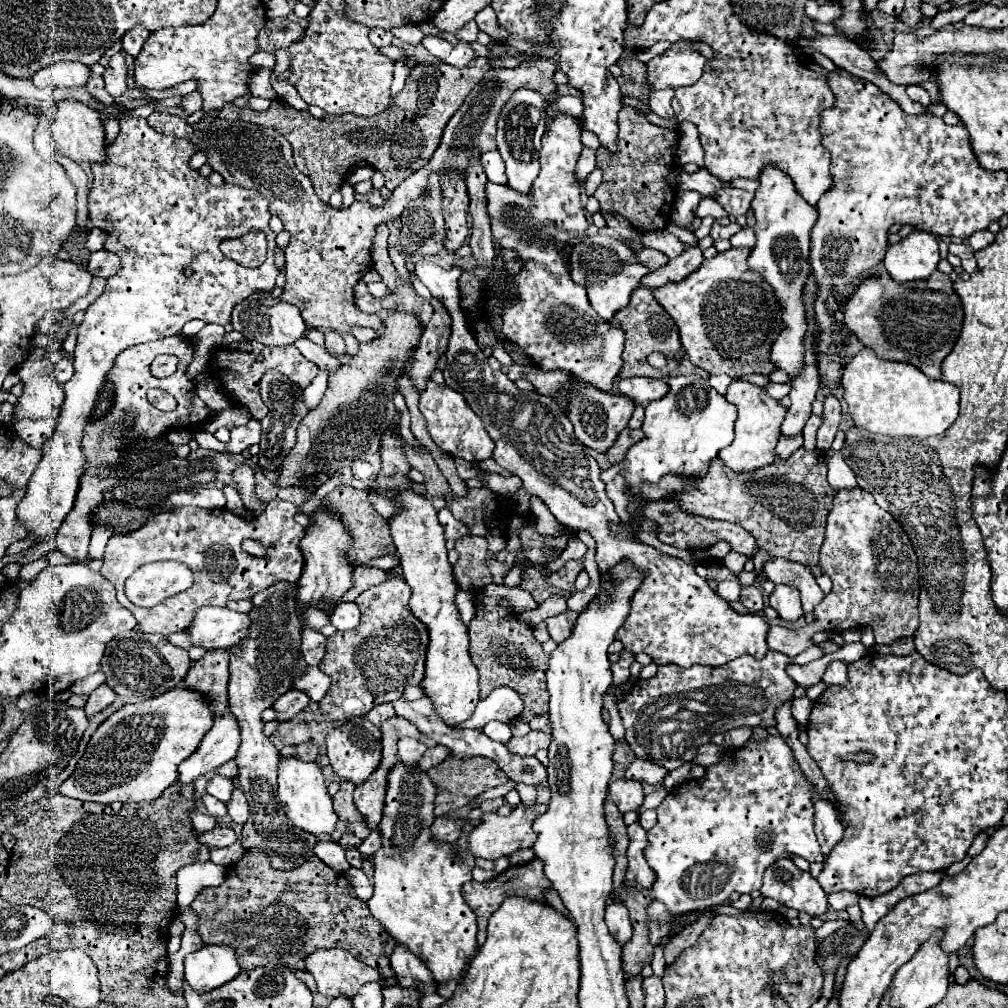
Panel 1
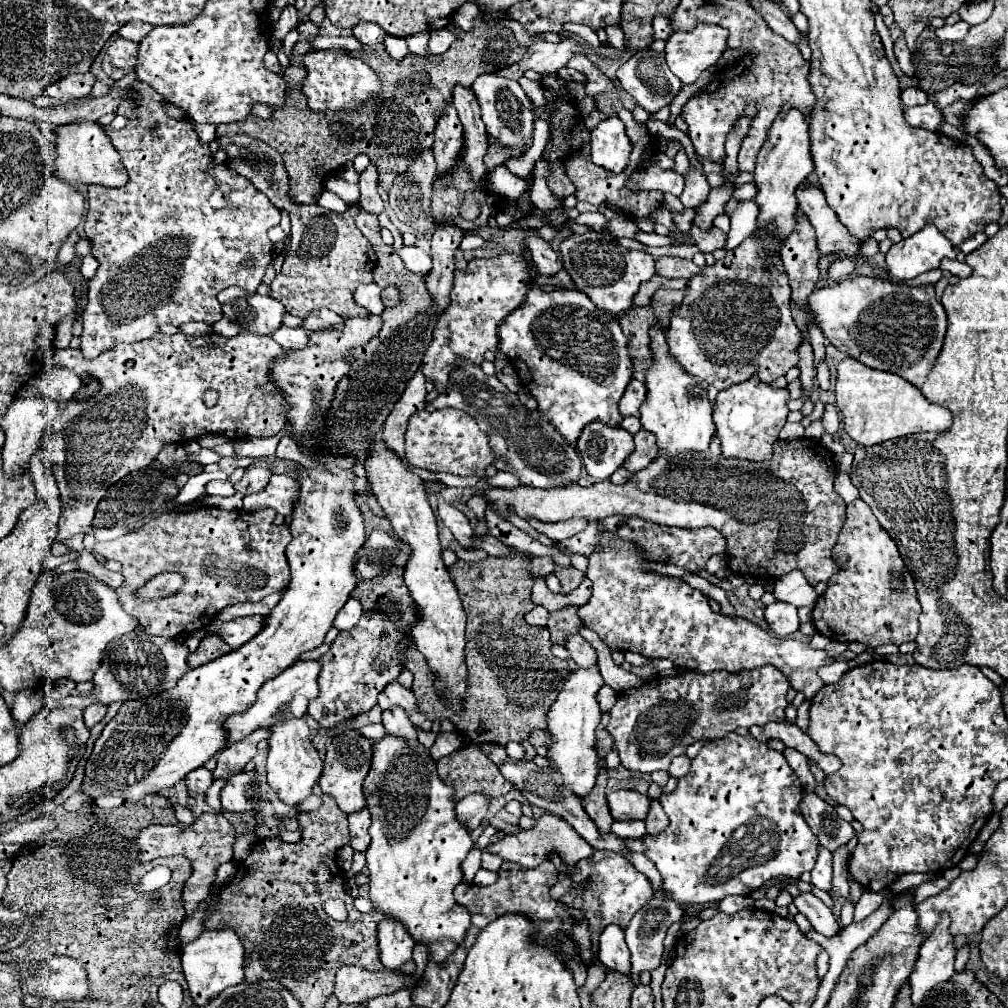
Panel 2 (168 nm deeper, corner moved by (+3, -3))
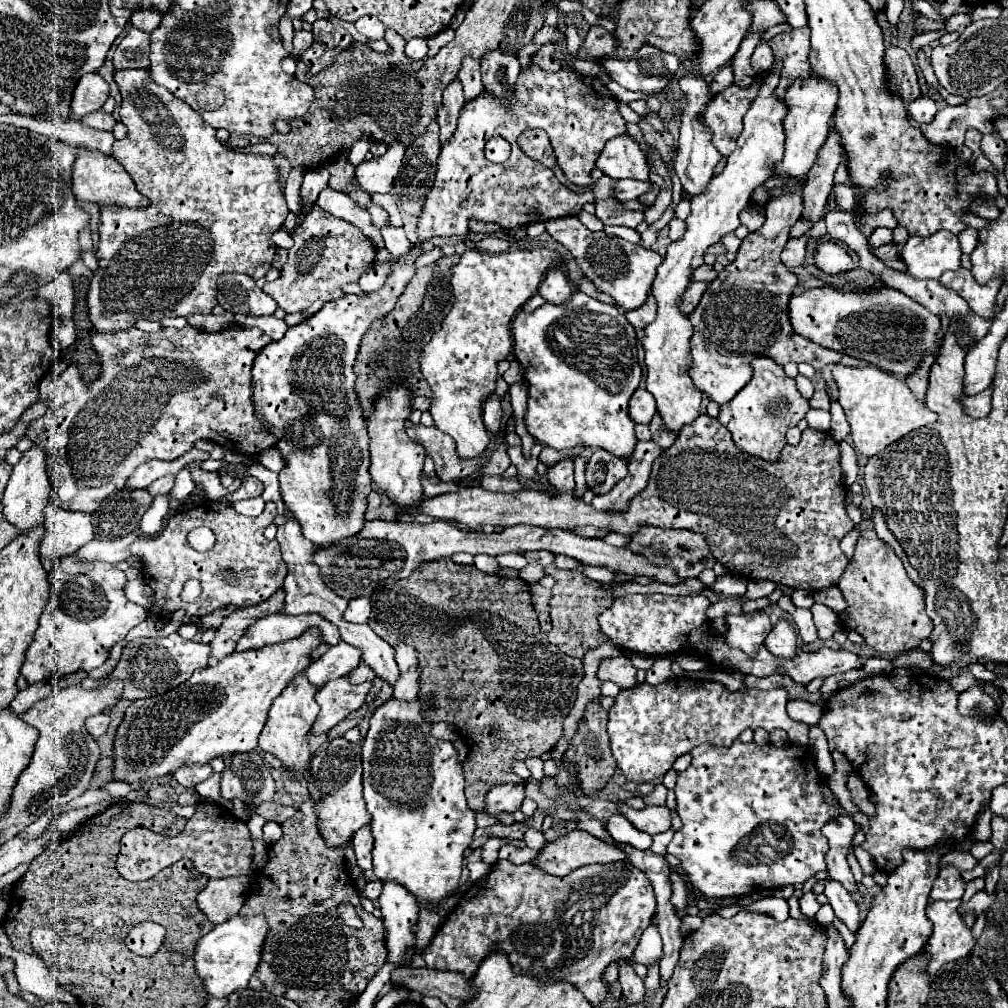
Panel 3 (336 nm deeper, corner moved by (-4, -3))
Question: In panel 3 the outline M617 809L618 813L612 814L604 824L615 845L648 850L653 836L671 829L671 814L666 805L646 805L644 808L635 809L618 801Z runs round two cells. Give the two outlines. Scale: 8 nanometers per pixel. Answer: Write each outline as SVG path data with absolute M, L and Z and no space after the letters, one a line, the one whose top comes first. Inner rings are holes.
M617 802L617 812L626 816L638 830L656 836L671 829L670 810L664 806L645 806L641 809L630 808L630 805Z
M612 814L606 820L604 828L607 828L608 835L614 840L615 845L632 846L639 850L648 850L652 845L653 837L635 828L623 814Z

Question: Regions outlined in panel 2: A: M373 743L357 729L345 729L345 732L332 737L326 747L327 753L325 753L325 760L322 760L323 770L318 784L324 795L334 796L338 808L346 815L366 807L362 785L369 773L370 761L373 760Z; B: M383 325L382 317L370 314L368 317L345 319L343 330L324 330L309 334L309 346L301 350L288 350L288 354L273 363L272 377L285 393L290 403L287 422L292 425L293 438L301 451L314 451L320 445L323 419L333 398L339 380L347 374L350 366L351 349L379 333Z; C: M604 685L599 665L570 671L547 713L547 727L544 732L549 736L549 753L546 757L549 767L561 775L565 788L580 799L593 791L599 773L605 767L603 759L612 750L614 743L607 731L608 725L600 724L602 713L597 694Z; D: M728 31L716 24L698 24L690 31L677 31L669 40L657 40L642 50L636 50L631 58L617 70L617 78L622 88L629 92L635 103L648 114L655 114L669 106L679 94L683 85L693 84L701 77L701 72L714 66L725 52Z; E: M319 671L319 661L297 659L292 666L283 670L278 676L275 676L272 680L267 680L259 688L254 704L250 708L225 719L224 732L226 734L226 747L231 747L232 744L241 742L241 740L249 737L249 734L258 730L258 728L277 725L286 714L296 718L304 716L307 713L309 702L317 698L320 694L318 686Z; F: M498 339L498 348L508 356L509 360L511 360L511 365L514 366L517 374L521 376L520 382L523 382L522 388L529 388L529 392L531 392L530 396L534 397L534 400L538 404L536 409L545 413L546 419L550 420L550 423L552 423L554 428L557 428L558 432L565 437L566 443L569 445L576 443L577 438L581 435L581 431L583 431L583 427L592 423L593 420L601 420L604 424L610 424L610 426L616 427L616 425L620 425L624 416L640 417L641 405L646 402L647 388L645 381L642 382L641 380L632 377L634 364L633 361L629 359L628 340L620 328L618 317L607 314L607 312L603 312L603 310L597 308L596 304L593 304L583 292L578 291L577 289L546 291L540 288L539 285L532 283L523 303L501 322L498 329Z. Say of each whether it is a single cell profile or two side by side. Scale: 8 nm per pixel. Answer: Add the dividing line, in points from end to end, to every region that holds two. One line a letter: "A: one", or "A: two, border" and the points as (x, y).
A: one
B: one
C: two, border (599, 723), (595, 731), (595, 743), (598, 753), (603, 758)
D: two, border (666, 41), (664, 46), (665, 65), (683, 84)
E: one
F: two, border (631, 376), (617, 403), (618, 411), (623, 416)

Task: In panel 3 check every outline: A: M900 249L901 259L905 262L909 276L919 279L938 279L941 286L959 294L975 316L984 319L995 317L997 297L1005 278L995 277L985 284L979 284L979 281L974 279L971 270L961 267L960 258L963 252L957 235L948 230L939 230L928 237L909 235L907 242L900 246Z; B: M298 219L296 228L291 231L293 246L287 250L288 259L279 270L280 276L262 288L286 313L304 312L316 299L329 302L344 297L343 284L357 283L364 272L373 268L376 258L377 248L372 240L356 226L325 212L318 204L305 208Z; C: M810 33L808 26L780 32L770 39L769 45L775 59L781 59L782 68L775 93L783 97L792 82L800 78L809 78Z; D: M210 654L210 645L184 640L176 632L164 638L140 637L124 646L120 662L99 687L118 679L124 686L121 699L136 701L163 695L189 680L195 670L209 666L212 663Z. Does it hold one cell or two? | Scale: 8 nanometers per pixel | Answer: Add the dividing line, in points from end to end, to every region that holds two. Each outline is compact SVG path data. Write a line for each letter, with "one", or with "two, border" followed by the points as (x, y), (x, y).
A: two, border (961, 267), (945, 271), (939, 279)
B: one
C: one
D: one

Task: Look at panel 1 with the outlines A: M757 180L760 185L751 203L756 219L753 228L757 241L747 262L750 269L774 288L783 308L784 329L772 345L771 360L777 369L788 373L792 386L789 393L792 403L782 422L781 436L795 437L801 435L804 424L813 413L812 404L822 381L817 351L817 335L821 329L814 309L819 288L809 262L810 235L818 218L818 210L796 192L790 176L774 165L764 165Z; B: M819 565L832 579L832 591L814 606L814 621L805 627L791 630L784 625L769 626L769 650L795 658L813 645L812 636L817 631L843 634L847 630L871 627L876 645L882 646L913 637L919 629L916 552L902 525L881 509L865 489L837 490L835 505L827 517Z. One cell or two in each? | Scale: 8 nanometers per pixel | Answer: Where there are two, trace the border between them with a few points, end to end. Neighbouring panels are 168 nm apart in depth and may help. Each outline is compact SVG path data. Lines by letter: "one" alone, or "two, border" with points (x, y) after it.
A: two, border (811, 272), (805, 278), (801, 292), (806, 323), (801, 337), (802, 364), (790, 379)
B: one

